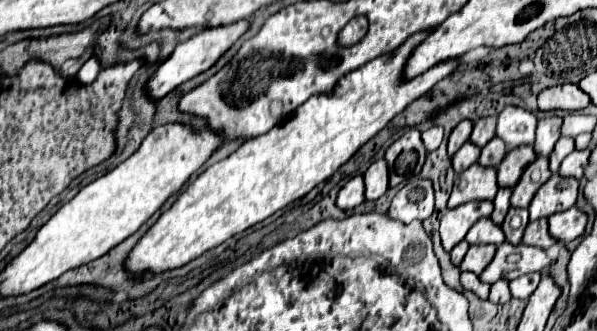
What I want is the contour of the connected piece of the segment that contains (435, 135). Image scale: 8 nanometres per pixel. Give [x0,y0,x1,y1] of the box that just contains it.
[421,126,443,152]

